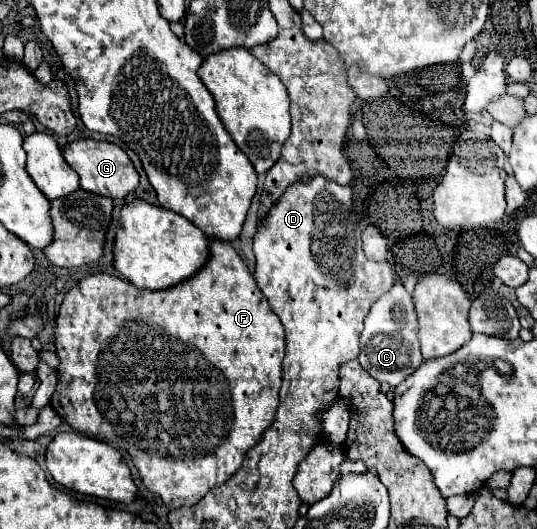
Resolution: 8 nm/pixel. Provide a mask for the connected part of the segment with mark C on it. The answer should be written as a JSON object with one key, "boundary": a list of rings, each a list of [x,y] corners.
{"boundary":[[[394,284],[374,306],[370,308],[366,320],[364,320],[364,330],[360,336],[360,364],[372,378],[378,382],[388,382],[392,388],[402,384],[420,364],[422,364],[422,352],[420,352],[420,342],[418,342],[418,320],[414,312],[414,302],[412,296],[406,292],[402,284]]]}

